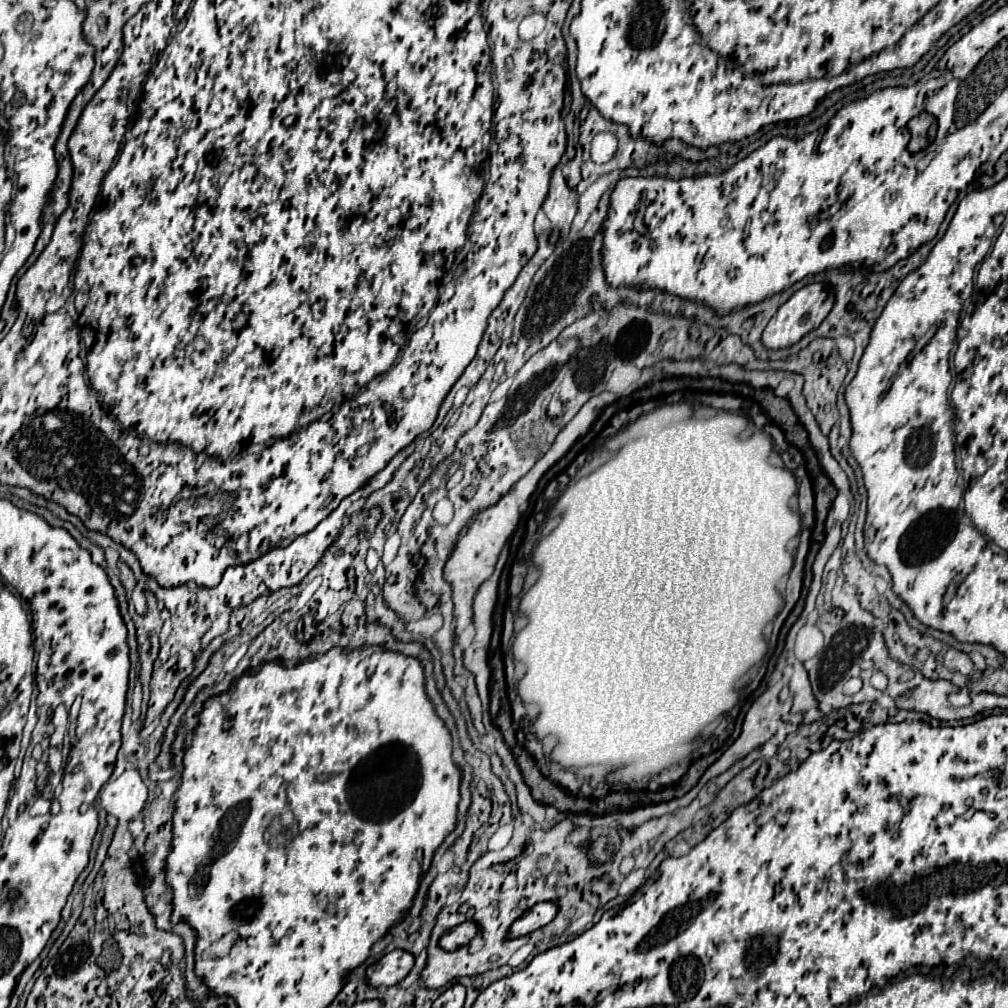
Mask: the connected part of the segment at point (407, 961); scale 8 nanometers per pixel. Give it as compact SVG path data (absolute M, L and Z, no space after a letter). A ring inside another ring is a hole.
M397 949L397 951L387 953L373 967L369 967L367 977L373 987L391 987L391 985L403 981L409 975L413 965L415 965L413 953Z

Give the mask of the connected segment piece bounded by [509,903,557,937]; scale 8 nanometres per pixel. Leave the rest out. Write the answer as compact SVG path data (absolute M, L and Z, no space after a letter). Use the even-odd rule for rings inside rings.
M537 903L535 907L531 907L529 911L525 911L513 925L509 931L509 937L521 937L527 935L547 923L551 923L551 919L555 919L557 915L557 907L555 903Z

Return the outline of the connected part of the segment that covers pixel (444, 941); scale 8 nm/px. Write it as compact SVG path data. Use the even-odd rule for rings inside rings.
M465 921L465 923L449 929L449 931L441 937L439 945L441 945L445 951L455 951L455 949L459 949L459 947L463 947L463 945L469 945L477 933L479 933L477 923L467 923L467 921Z

